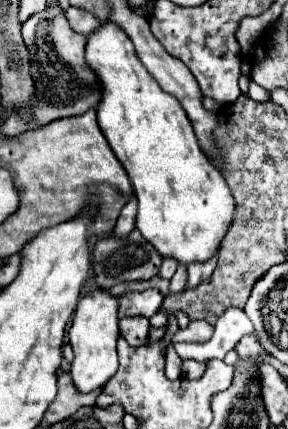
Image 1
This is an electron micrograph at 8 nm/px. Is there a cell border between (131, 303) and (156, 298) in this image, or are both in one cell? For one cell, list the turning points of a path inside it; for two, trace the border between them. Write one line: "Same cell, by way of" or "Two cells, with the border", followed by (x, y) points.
Same cell, by way of (144, 303)

